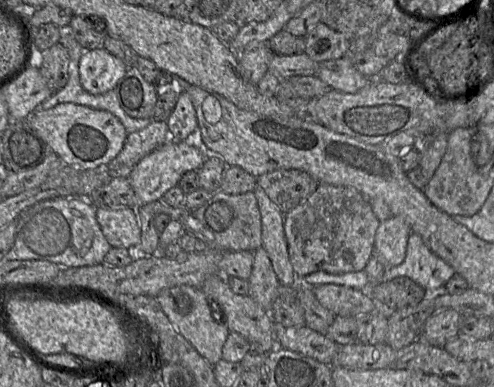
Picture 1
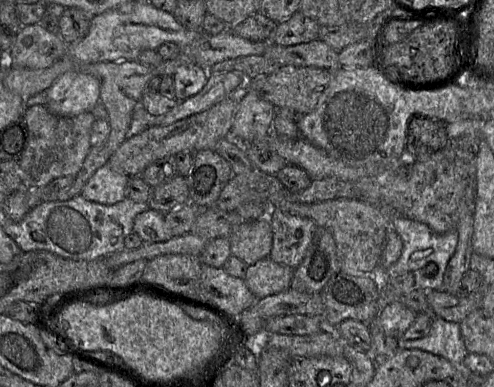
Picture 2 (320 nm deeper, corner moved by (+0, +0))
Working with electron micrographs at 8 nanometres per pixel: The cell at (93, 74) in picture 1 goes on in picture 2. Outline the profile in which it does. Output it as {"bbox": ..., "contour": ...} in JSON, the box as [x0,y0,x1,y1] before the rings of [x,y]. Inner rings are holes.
{"bbox":[45,71,100,117],"contour":[[[81,71],[60,76],[45,92],[47,108],[54,114],[72,117],[91,112],[100,103],[100,81]]]}

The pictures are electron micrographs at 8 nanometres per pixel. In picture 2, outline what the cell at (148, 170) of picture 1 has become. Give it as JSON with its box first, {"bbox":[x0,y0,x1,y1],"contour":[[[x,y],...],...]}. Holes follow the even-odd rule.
{"bbox":[80,165,128,205],"contour":[[[104,165],[90,177],[80,195],[95,203],[113,205],[125,199],[128,181],[128,176]]]}

